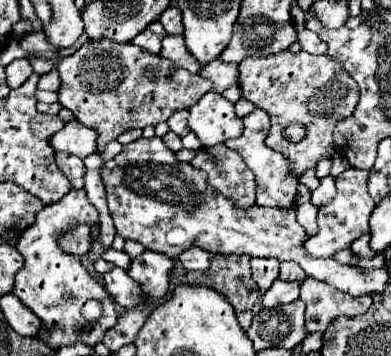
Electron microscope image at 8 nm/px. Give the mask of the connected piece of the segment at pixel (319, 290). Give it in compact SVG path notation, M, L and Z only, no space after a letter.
M310 277L302 283L300 299L306 303L306 329L310 333L324 333L334 317L356 317L360 313L366 313L372 305L372 297L354 299L352 295L346 295L328 283L320 283Z

